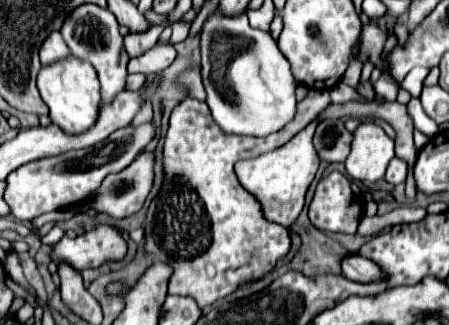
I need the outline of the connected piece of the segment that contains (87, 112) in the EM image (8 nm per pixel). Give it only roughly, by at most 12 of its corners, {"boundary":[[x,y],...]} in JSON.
{"boundary":[[87,61],[43,67],[37,87],[67,135],[99,119],[99,79]]}

